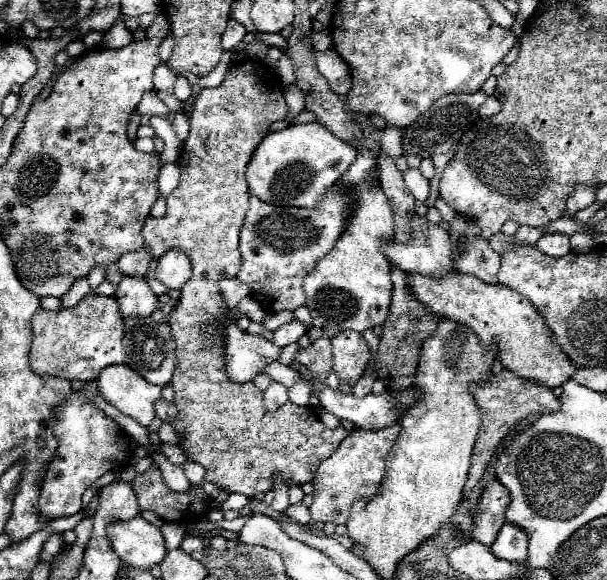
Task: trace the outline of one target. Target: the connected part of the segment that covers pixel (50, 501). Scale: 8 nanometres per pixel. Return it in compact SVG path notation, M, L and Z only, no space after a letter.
M77 393L55 409L55 417L57 423L53 433L59 439L59 447L41 485L41 519L57 519L79 513L85 489L89 489L103 473L119 469L131 453L127 433L101 409L93 407L89 399L83 399Z

